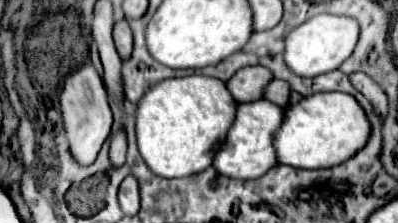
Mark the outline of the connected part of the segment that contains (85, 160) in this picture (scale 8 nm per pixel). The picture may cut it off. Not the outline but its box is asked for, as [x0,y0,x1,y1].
[59,64,113,166]

